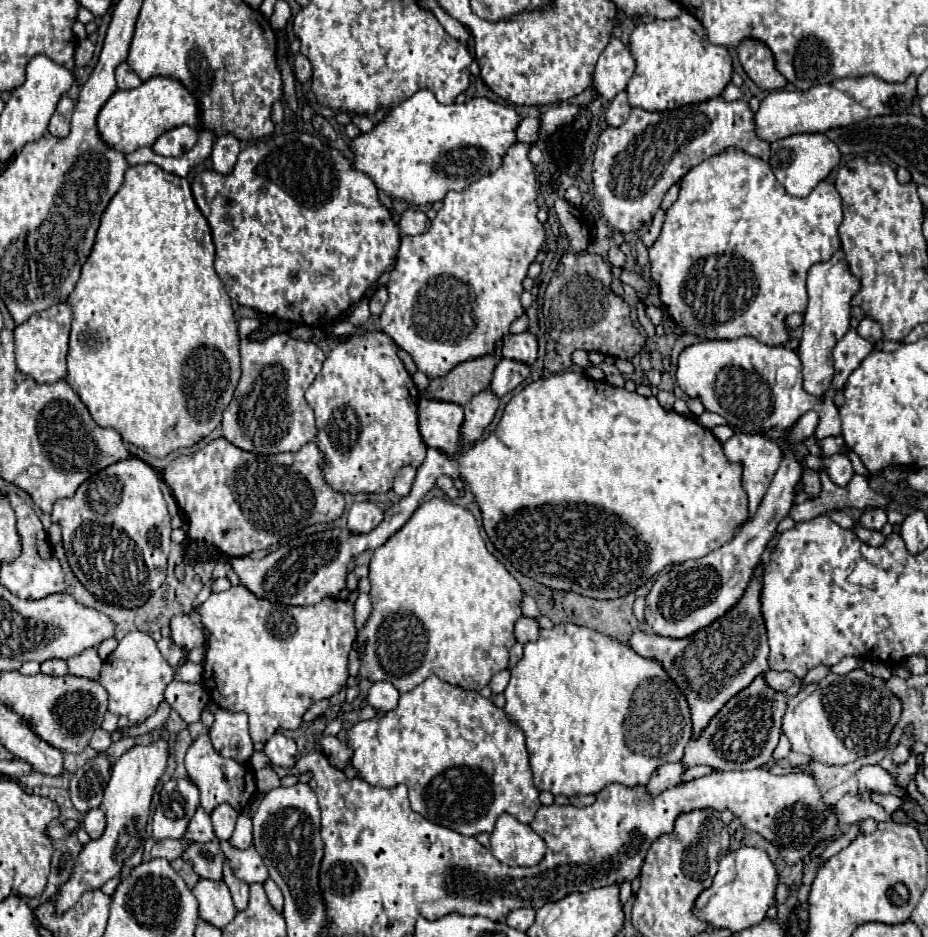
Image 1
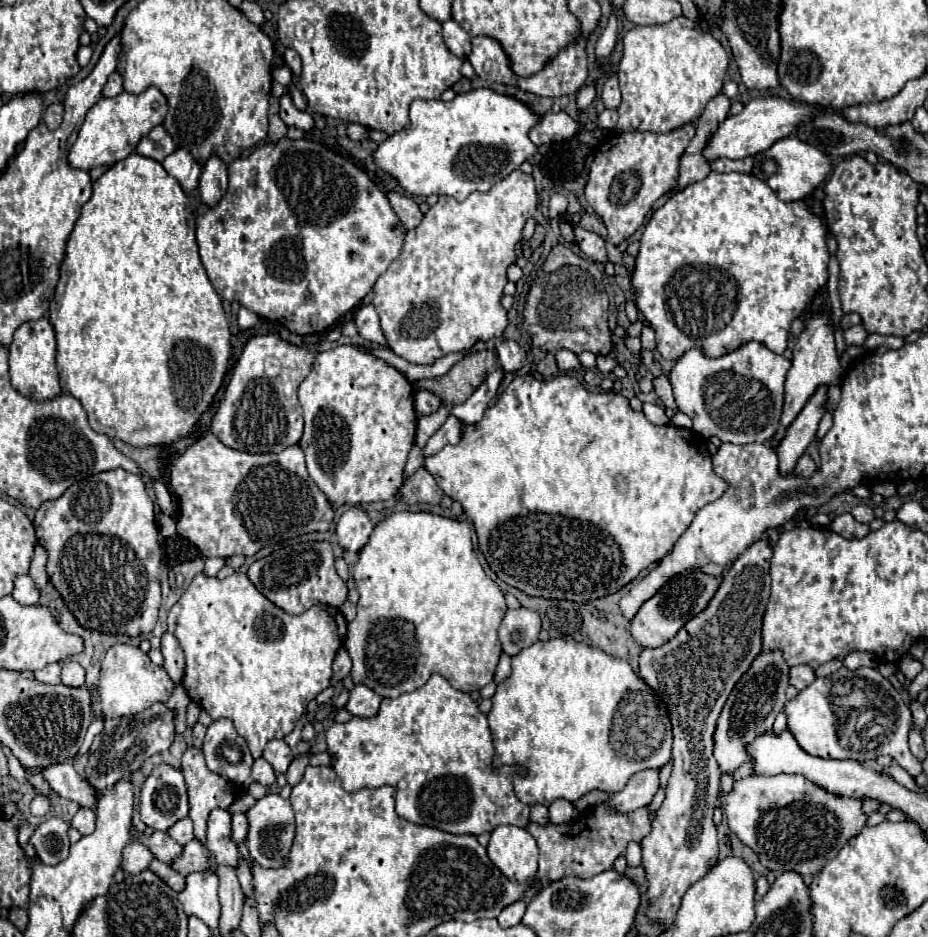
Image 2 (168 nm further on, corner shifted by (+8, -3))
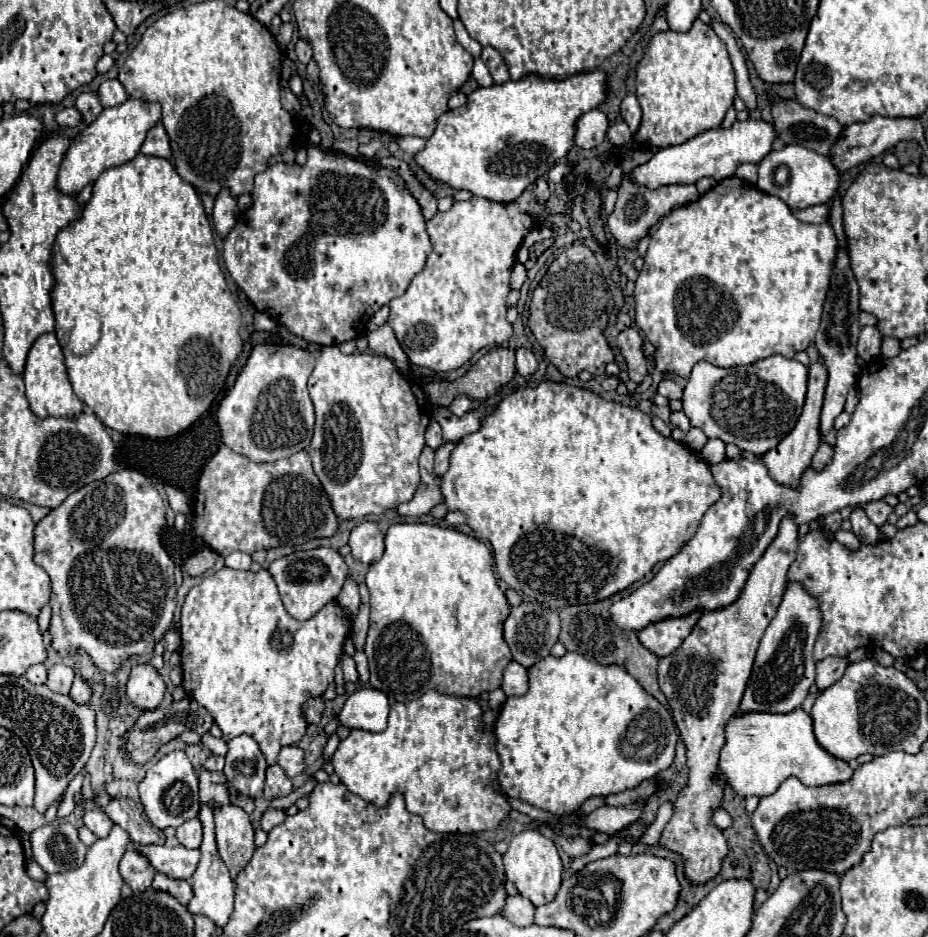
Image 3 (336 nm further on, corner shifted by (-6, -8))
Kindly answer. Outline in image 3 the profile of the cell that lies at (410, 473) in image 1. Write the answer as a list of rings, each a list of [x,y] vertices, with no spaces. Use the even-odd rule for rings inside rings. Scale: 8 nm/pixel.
[[[431,420],[431,424],[427,426],[427,432],[425,432],[425,442],[437,450],[441,444],[443,444],[443,438],[441,438],[441,428],[439,428],[439,422],[437,420]]]

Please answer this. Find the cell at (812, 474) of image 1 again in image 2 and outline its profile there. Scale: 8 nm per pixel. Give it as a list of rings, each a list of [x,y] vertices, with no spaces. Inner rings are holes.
[[[805,453],[801,459],[799,459],[799,463],[797,463],[797,467],[795,467],[795,471],[793,471],[795,475],[801,475],[801,477],[811,477],[813,473],[815,473],[815,463],[813,463],[813,459]]]

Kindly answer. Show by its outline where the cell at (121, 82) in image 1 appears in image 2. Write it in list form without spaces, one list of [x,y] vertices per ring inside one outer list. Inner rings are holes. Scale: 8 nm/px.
[[[115,71],[115,73],[109,75],[109,79],[107,79],[107,83],[105,83],[103,97],[115,97],[115,95],[119,95],[119,93],[123,93],[123,79],[121,79],[121,75]]]

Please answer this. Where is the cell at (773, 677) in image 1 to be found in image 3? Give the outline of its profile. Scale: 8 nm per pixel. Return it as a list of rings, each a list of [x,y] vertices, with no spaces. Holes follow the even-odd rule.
[[[827,656],[827,660],[817,662],[817,688],[825,690],[829,686],[833,686],[845,672],[847,668],[847,658],[841,656]]]

